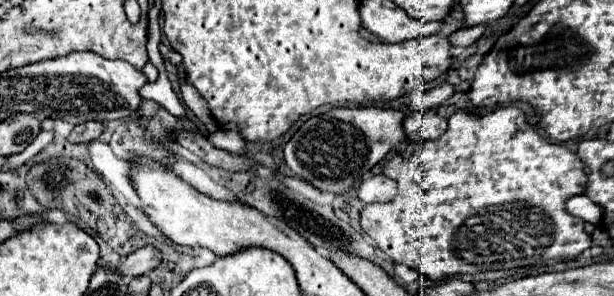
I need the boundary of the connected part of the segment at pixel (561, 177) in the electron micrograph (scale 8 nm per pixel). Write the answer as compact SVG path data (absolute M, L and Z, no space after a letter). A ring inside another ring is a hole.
M499 107L484 116L477 116L466 110L457 110L448 120L448 130L438 138L438 140L428 140L422 144L422 148L412 154L412 158L404 160L400 166L400 174L396 178L398 182L398 196L392 202L386 204L368 204L362 208L362 230L376 242L376 246L392 258L396 264L404 264L408 268L418 270L422 276L430 280L442 280L444 276L450 274L474 274L474 272L486 272L486 270L504 270L504 268L518 268L518 266L536 266L544 260L550 258L574 258L582 254L586 248L590 248L592 240L584 232L584 220L570 216L566 212L566 200L578 194L584 194L584 186L588 182L588 176L584 174L584 164L572 150L568 150L563 144L556 144L538 134L538 130L528 123L526 116L521 110L515 107ZM456 248L514 248L508 252L500 254L488 254L488 256L478 256L474 262L468 262L464 250L458 254Z

